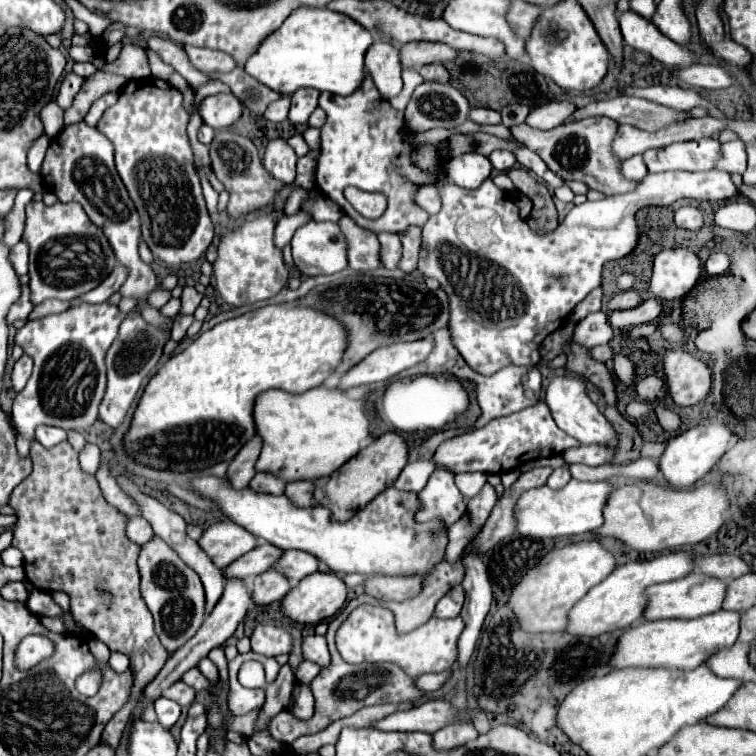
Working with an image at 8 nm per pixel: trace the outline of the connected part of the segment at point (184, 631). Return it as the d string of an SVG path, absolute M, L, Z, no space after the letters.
M153 536L153 540L141 546L139 572L141 572L141 596L155 618L157 636L169 652L175 652L203 624L205 592L199 574L187 564L183 564L183 560L179 560L179 554L175 554L175 550L169 548L169 544L159 540L159 536Z

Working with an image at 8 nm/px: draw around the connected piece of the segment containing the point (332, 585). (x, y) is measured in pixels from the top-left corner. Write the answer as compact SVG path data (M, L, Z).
M335 572L305 576L281 600L281 610L295 622L317 624L335 616L347 602L347 586Z

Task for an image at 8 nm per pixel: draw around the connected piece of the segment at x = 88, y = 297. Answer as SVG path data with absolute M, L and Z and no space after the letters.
M113 268L113 272L97 286L97 288L93 288L91 292L85 292L83 296L79 296L79 302L83 302L83 304L99 304L99 302L105 302L111 294L115 294L119 288L121 288L121 284L125 282L125 276L127 276L127 270L125 268Z

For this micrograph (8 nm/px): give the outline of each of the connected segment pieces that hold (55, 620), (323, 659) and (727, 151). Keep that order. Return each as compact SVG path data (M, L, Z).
M40 617L40 621L48 630L52 632L59 633L65 632L67 626L65 626L65 620L59 617Z
M307 636L302 644L303 656L305 660L317 662L321 666L329 664L329 650L327 650L327 642L325 636Z
M741 140L723 144L723 158L719 162L719 168L725 172L739 172L739 174L745 172L747 156L745 156L745 148L741 148Z

